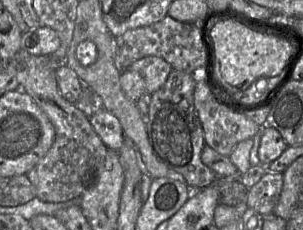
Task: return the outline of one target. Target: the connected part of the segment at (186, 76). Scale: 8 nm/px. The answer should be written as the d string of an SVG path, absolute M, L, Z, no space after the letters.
M174 70L164 85L150 96L147 114L148 140L157 158L177 171L191 190L210 186L217 175L201 160L205 140L194 106L195 74Z

